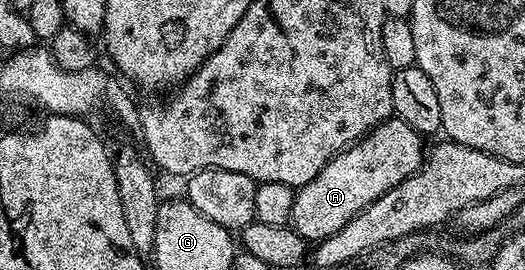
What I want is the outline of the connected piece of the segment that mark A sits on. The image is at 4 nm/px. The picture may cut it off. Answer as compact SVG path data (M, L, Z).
M393 117L380 123L357 143L337 153L314 181L296 191L290 226L309 241L330 238L342 225L362 213L362 209L382 197L382 193L420 168L426 154L424 143L422 136L406 125L406 121Z

